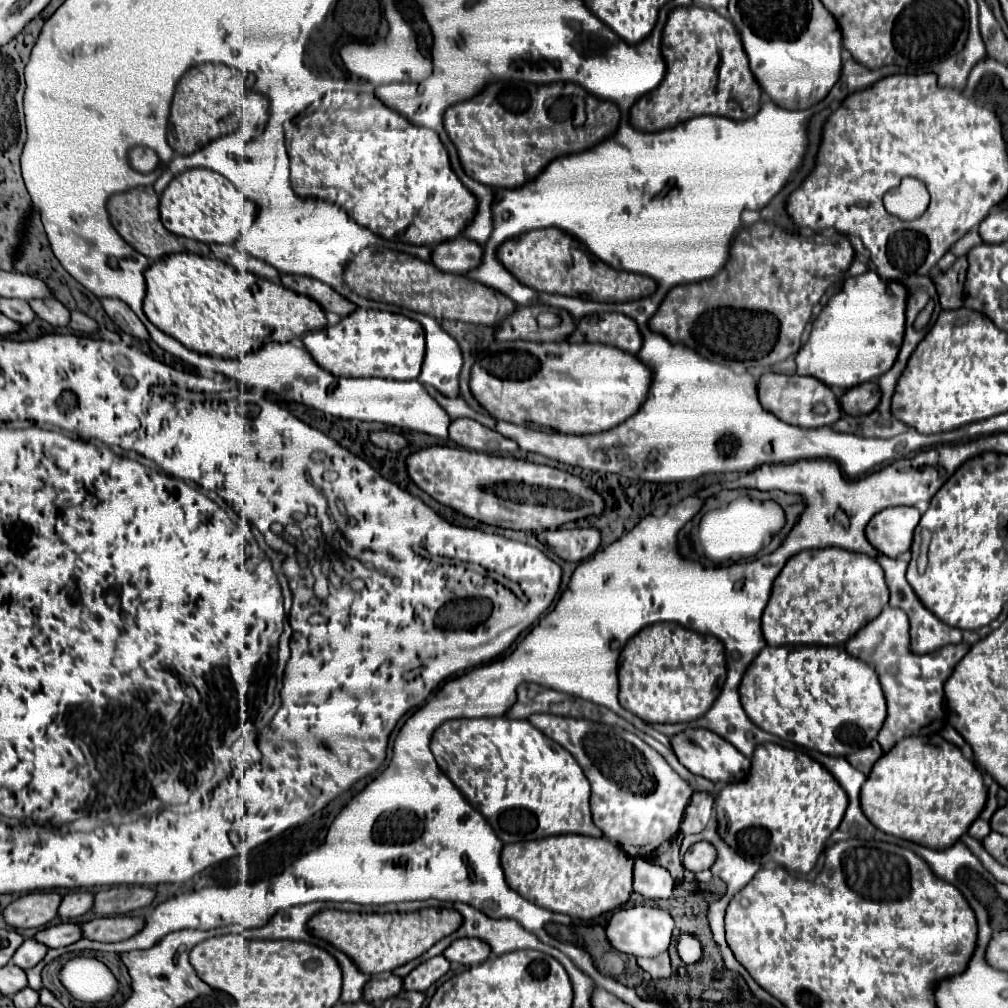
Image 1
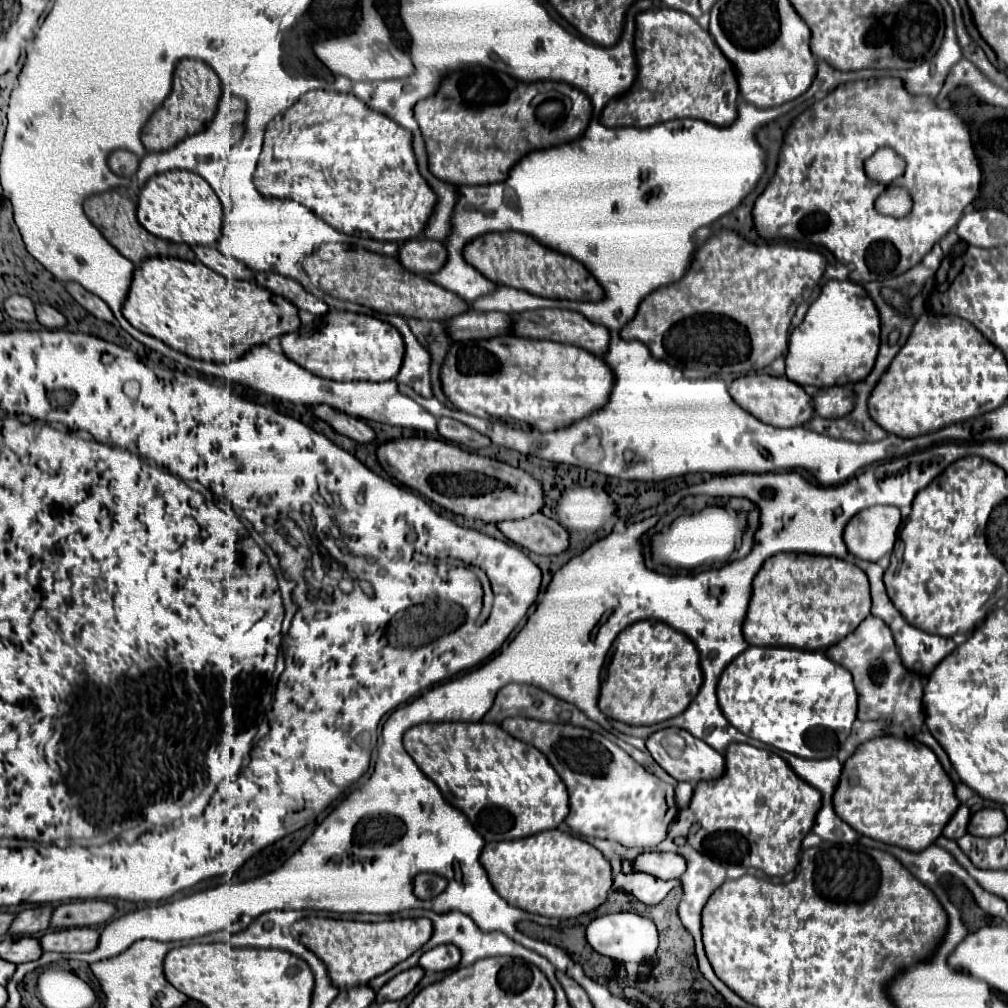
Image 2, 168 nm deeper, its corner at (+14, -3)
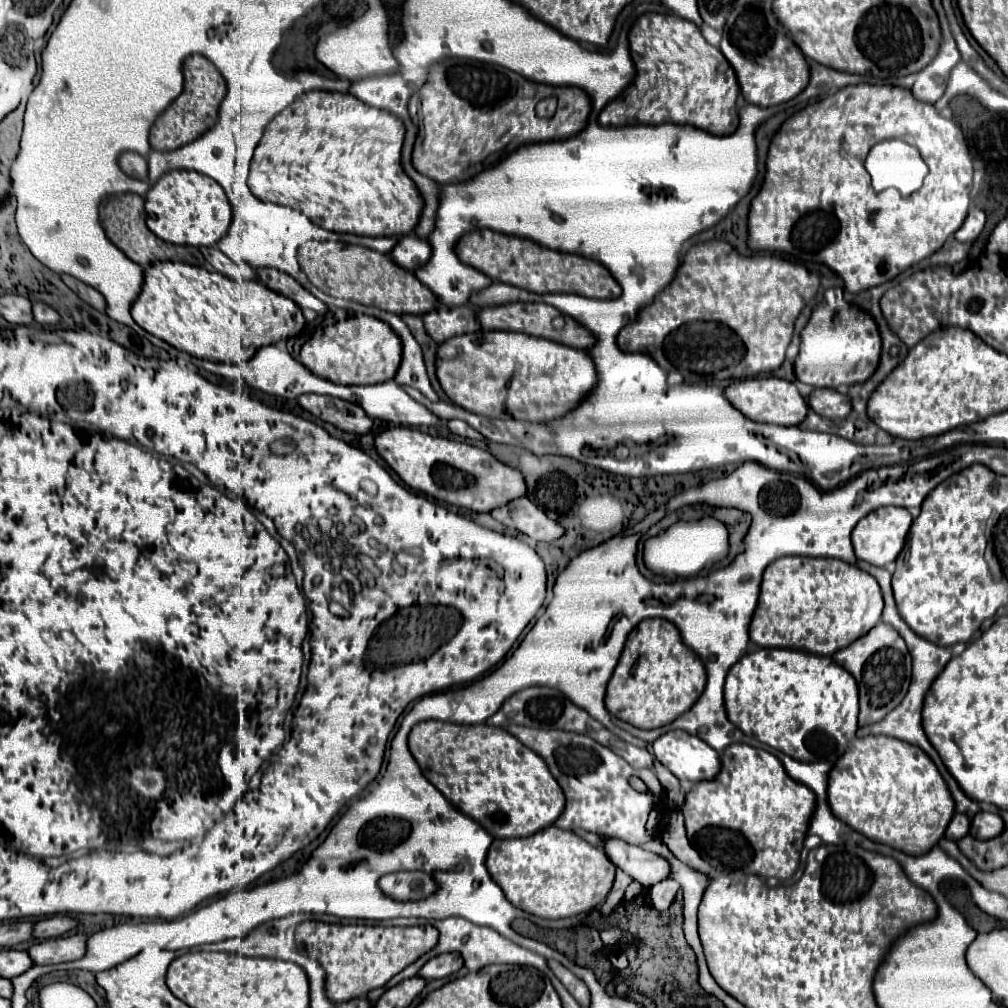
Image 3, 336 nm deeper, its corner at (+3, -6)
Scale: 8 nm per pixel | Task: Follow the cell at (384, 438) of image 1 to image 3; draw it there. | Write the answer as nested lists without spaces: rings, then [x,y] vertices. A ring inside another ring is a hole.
[[[304,394],[298,398],[298,404],[314,414],[316,418],[334,424],[336,428],[352,434],[368,434],[372,428],[372,420],[360,410],[358,404],[344,402],[340,398],[332,396],[320,396],[320,394]]]

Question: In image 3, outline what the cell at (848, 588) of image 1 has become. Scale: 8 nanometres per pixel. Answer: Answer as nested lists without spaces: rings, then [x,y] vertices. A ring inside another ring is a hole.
[[[786,556],[774,560],[764,572],[758,608],[750,624],[750,640],[762,648],[794,648],[808,650],[812,654],[832,656],[836,650],[864,636],[880,620],[882,608],[884,602],[878,582],[858,566],[832,558]]]

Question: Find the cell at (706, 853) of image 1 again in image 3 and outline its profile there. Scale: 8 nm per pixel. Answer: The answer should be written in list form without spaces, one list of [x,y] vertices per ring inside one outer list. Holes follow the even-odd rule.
[[[604,838],[604,842],[606,842],[606,850],[604,850],[606,856],[626,874],[638,880],[642,886],[650,888],[656,882],[672,876],[670,862],[660,854],[648,852],[640,846],[620,842],[616,838]]]

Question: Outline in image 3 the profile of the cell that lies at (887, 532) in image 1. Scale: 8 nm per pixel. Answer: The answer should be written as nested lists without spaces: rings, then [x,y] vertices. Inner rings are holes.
[[[884,506],[884,508],[874,510],[872,514],[864,516],[852,532],[852,546],[854,546],[856,558],[864,560],[864,562],[870,562],[874,566],[886,566],[888,562],[894,562],[896,556],[904,548],[906,534],[908,534],[910,526],[912,526],[912,516],[906,508]]]

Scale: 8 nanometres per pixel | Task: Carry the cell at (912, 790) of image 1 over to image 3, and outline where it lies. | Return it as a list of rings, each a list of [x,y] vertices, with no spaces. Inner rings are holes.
[[[864,736],[850,742],[846,754],[834,764],[830,772],[828,802],[834,816],[852,826],[852,830],[864,834],[872,842],[888,844],[912,856],[926,854],[932,850],[932,846],[936,846],[956,810],[952,794],[928,754],[924,754],[924,750],[918,746],[888,736]]]

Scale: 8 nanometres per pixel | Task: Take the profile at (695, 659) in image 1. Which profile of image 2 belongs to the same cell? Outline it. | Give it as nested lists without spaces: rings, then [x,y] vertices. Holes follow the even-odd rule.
[[[637,621],[625,627],[613,643],[613,657],[601,685],[599,709],[609,719],[627,725],[655,725],[683,713],[699,693],[701,683],[699,653],[683,633],[663,621]]]

